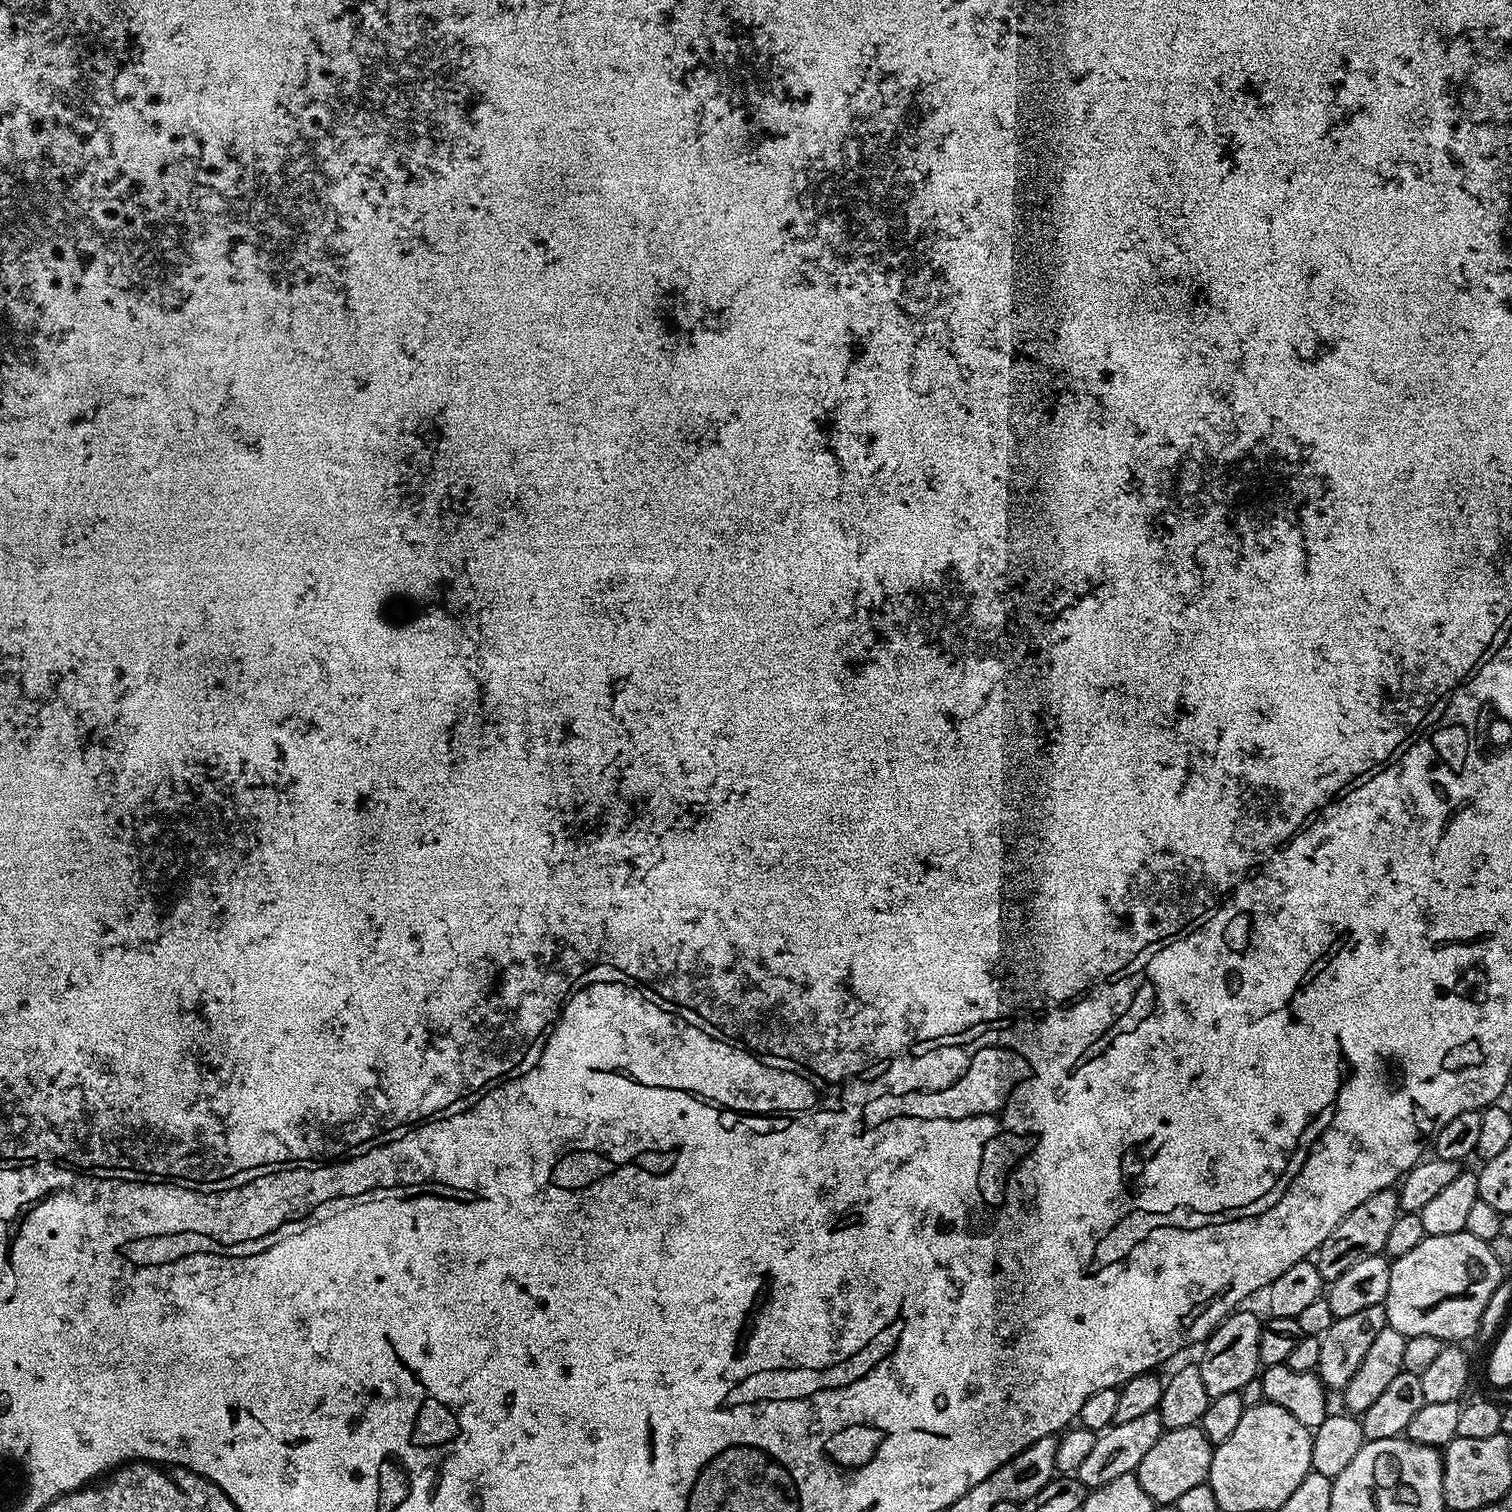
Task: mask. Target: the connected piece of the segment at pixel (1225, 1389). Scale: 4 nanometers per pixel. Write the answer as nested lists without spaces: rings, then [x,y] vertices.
[[[1237,1310],[1229,1315],[1203,1345],[1204,1352],[1198,1363],[1209,1399],[1239,1392],[1246,1382],[1255,1379],[1259,1373],[1261,1363],[1258,1342],[1261,1341],[1262,1320],[1254,1313],[1244,1311]]]

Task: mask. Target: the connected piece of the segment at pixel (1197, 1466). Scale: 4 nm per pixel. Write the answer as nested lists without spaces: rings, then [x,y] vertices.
[[[1199,1426],[1170,1428],[1161,1434],[1158,1442],[1154,1442],[1154,1447],[1146,1454],[1146,1458],[1142,1458],[1134,1474],[1138,1482],[1142,1482],[1142,1490],[1150,1494],[1153,1505],[1172,1506],[1178,1498],[1182,1498],[1182,1494],[1207,1481],[1213,1451],[1214,1446]]]

